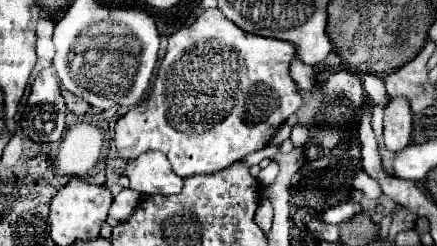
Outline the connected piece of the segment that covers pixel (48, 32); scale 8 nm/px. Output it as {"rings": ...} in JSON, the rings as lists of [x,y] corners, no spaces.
{"rings":[[[50,18],[38,20],[38,28],[36,28],[38,38],[52,38],[52,30],[54,30],[54,22]]]}

